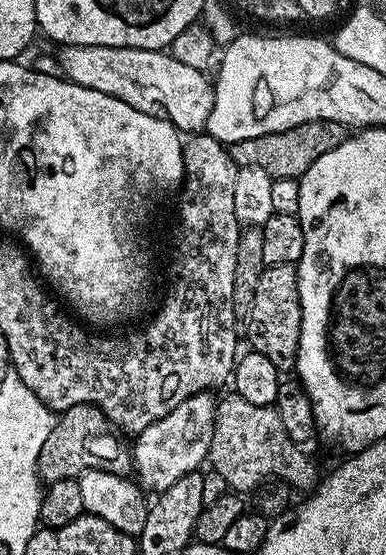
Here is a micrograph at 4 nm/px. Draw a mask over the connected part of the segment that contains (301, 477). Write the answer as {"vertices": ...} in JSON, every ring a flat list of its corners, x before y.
{"vertices":[[228,393,215,408,213,441,207,454,210,470,225,477,228,488,235,493,251,493,268,479,284,479,292,488,314,488,321,471,306,455,300,444,294,443,282,425,282,417,274,406,249,405,240,395]]}

